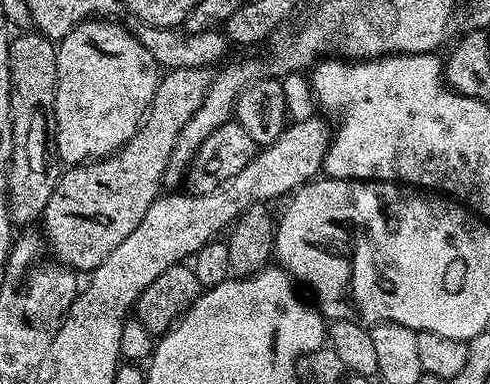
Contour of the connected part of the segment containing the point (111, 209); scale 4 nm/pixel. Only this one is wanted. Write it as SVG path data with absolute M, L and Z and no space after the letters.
M185 67L164 72L151 100L151 107L133 139L129 139L129 143L125 143L111 156L103 157L100 161L70 166L60 176L53 187L53 195L49 195L49 203L41 218L41 232L50 252L51 249L55 252L52 253L54 260L60 265L66 265L72 271L96 269L101 263L105 263L105 259L109 259L109 255L113 255L114 249L137 228L137 223L145 219L145 211L149 211L149 207L161 195L159 185L164 184L163 172L167 170L171 152L177 143L177 135L181 135L181 127L189 123L193 111L201 107L207 89L211 86L212 76L212 70L207 67Z

